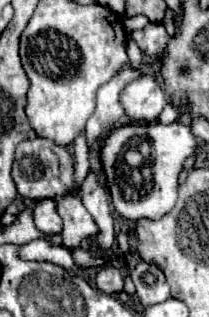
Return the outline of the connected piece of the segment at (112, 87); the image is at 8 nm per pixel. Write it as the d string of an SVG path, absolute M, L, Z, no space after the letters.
M125 66L121 72L117 72L113 76L111 82L107 82L105 86L99 88L99 94L97 94L97 108L95 112L91 114L91 118L87 120L87 130L85 130L85 136L87 136L87 144L89 148L95 144L95 142L101 142L113 128L113 124L119 122L119 118L123 118L123 108L119 104L119 94L121 90L135 78L141 76L141 70L135 70L131 66Z

